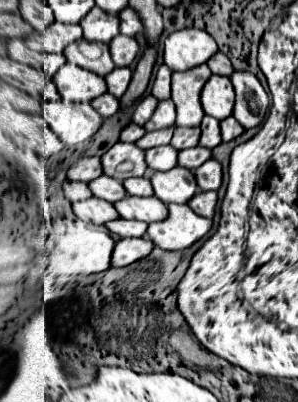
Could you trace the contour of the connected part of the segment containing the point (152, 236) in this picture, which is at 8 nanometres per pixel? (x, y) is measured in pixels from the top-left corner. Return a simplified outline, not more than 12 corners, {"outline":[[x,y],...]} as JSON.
{"outline":[[170,203],[168,217],[148,225],[148,239],[178,251],[202,239],[212,221]]}

